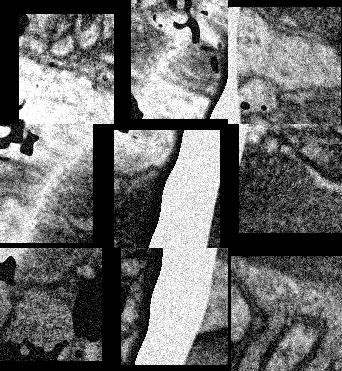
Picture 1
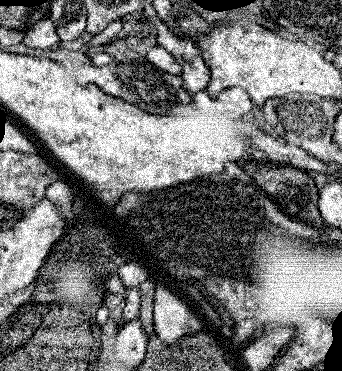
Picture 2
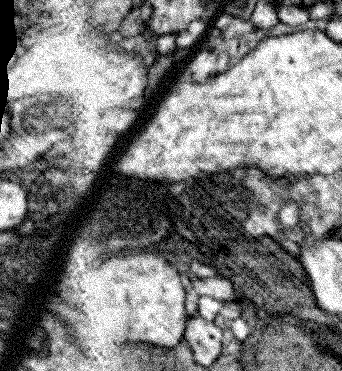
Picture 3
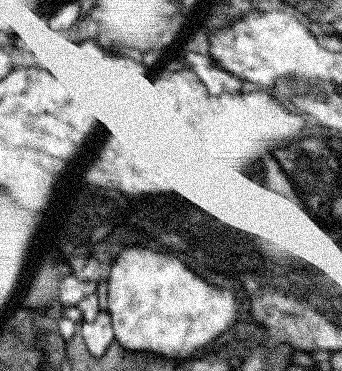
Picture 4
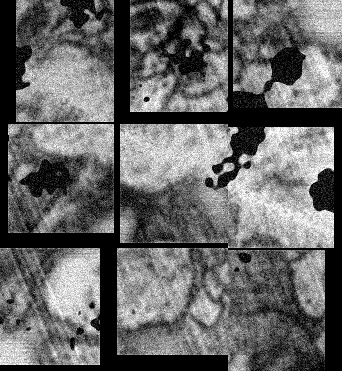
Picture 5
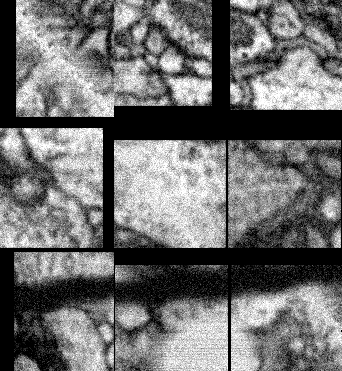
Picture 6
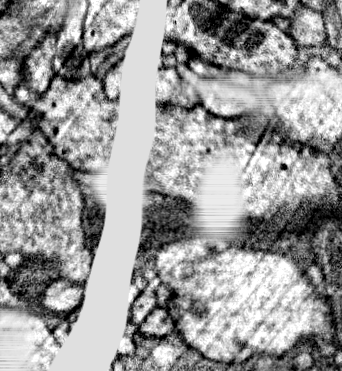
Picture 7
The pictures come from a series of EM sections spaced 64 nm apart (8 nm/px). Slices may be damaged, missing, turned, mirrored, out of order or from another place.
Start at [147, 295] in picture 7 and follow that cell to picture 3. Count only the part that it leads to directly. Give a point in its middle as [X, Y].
[207, 308]

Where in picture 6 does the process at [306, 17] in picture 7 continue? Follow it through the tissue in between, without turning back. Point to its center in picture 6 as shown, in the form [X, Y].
[285, 21]

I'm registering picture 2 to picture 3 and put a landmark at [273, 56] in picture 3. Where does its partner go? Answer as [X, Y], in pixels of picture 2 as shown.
[34, 71]

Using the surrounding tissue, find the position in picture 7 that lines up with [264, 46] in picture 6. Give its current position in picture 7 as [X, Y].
[277, 48]

